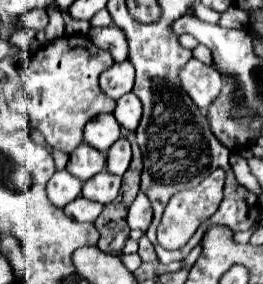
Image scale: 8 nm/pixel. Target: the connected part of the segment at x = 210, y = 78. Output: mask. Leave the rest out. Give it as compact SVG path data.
M194 58L184 66L184 72L180 72L180 80L184 84L184 92L192 96L200 110L206 110L224 86L224 80L214 66L206 66Z

